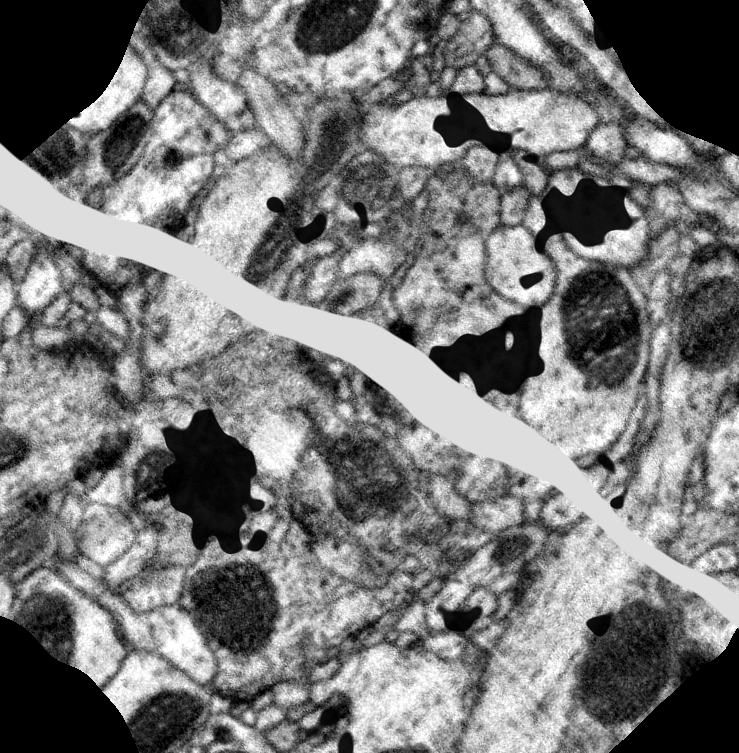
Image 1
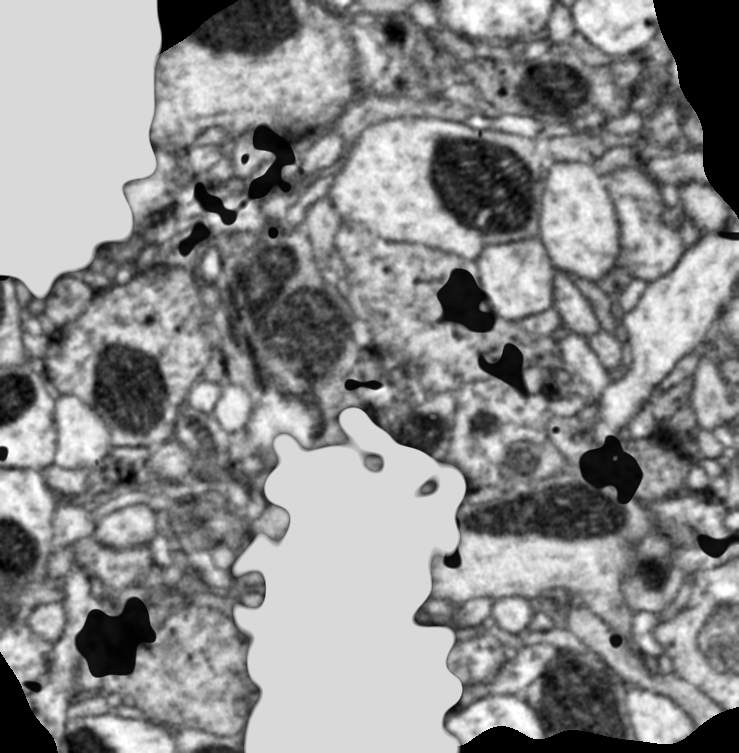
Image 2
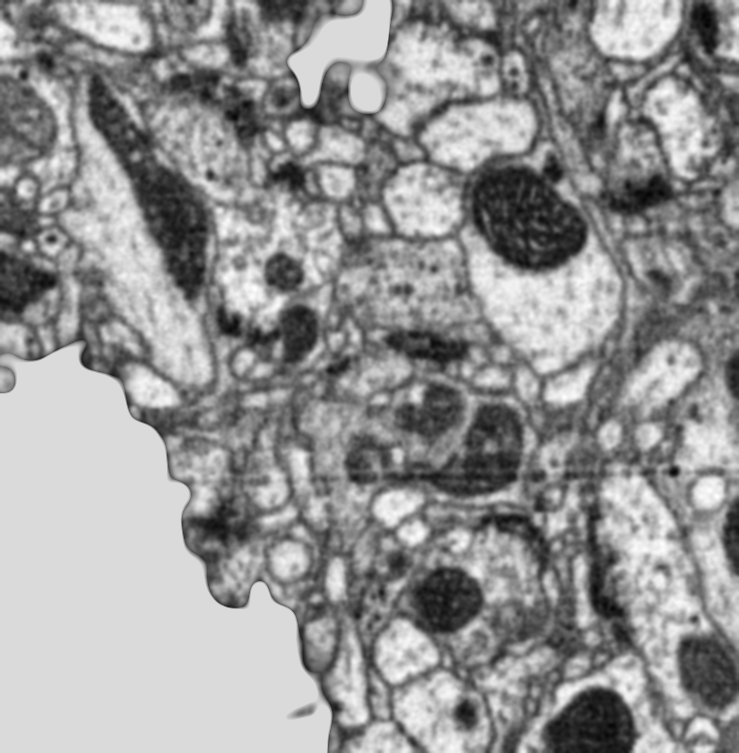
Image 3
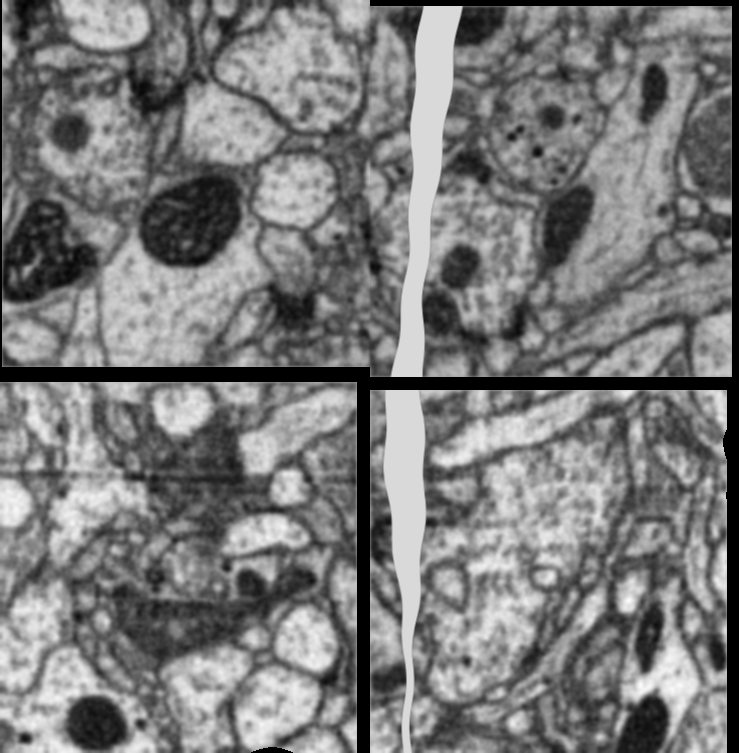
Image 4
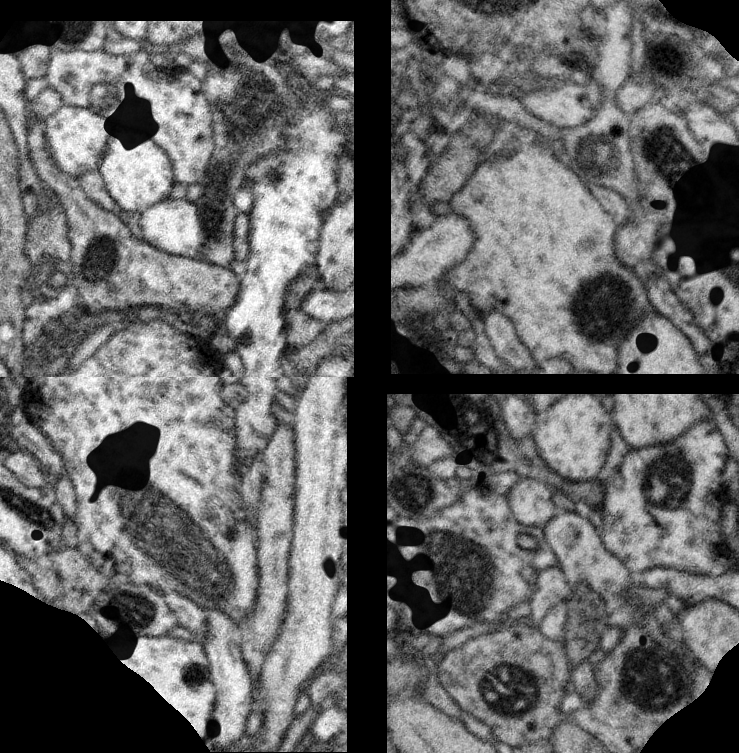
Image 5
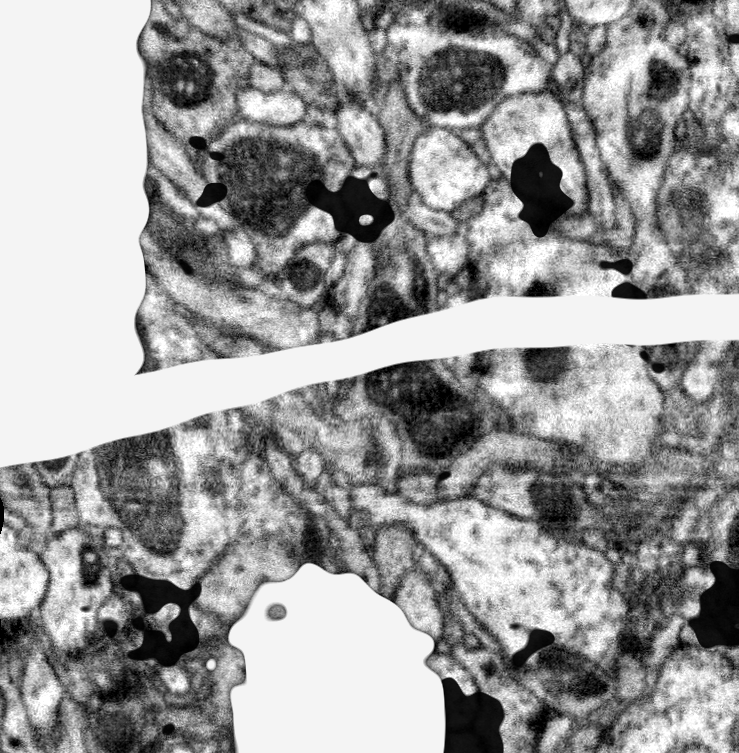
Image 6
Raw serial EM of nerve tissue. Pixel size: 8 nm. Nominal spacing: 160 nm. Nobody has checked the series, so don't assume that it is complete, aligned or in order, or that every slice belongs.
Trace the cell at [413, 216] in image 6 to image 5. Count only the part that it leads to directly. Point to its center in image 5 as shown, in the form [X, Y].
[499, 330]

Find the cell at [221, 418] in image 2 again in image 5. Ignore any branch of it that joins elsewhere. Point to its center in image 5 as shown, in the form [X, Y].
[428, 254]

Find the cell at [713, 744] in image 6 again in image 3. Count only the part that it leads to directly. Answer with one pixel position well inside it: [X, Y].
[612, 722]

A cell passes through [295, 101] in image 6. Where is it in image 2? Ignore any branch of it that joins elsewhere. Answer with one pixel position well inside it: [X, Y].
[577, 314]

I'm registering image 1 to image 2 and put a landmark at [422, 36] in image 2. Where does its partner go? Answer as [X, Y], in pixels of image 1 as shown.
[702, 474]

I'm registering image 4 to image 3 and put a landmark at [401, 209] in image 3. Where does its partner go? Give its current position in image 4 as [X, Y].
[326, 199]

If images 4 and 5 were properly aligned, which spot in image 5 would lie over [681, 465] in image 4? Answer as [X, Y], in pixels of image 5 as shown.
[109, 592]

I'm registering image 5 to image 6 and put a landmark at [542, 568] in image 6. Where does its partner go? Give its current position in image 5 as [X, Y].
[306, 161]

